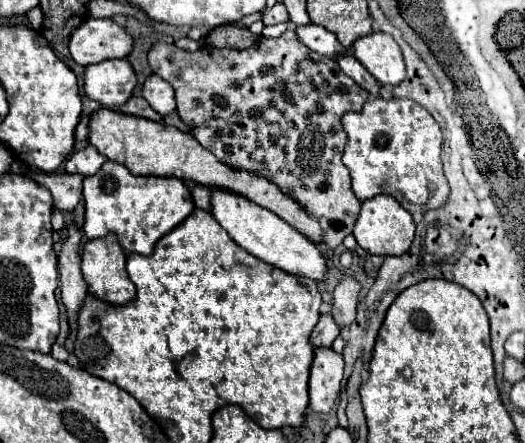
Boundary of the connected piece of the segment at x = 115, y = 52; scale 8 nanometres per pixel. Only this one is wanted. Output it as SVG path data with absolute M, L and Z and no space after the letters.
M87 18L73 30L69 50L77 64L91 66L109 58L127 58L133 38L111 18Z

